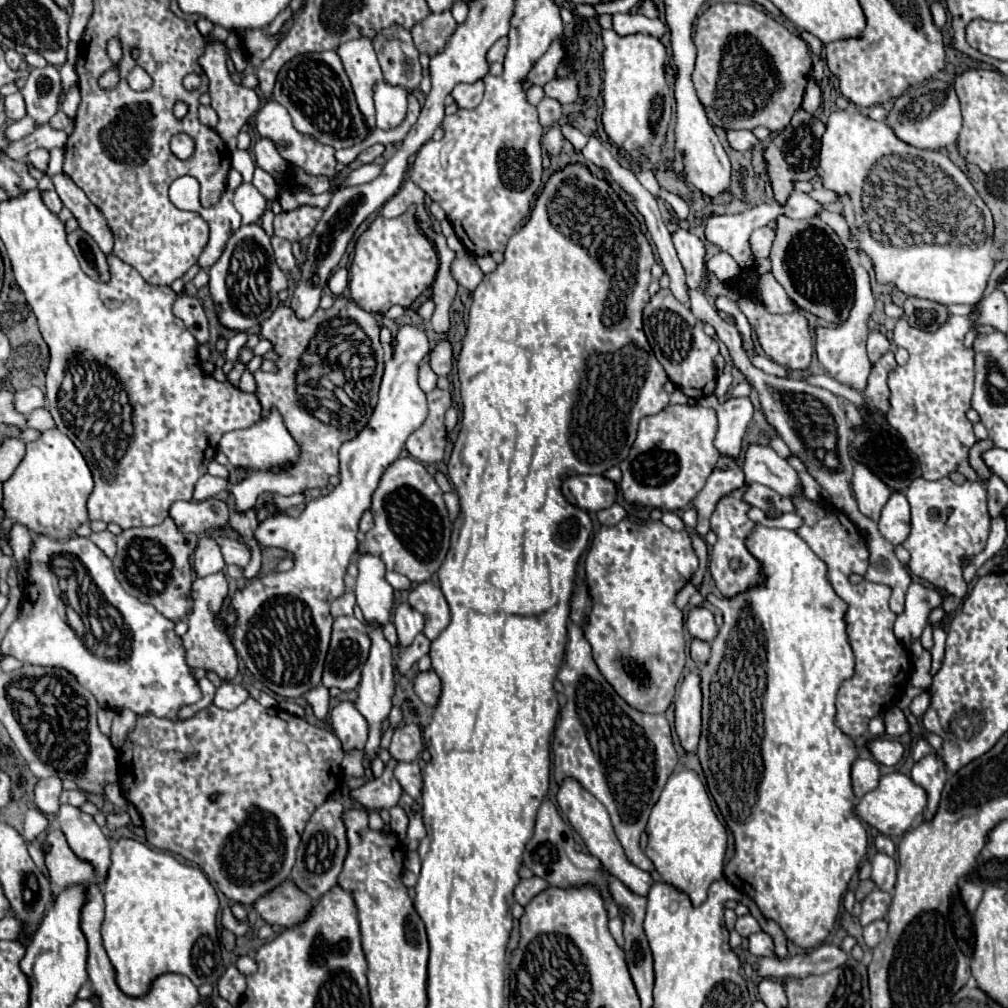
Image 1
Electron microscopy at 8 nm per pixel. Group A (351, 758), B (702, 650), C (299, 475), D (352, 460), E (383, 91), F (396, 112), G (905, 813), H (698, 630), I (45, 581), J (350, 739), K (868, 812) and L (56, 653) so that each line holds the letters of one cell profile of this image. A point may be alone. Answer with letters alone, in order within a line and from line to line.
A
B
C
D
E F
G K
H
I L
J

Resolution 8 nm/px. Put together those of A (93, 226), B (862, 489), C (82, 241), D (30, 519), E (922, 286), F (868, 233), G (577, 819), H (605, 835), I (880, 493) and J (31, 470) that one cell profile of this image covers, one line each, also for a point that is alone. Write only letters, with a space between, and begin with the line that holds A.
A
B I
C
D J
E F
G H

